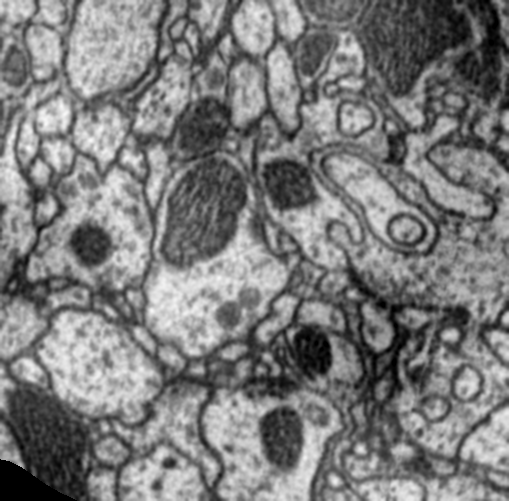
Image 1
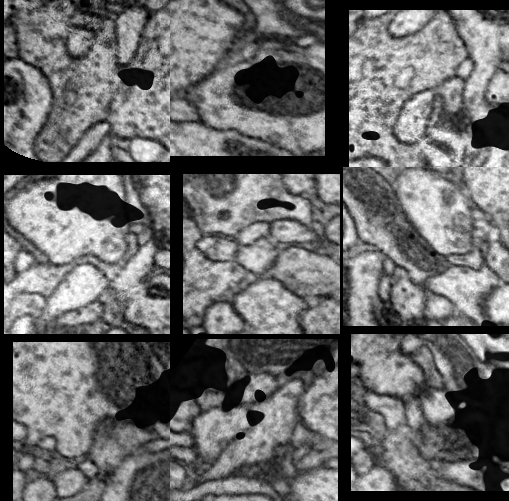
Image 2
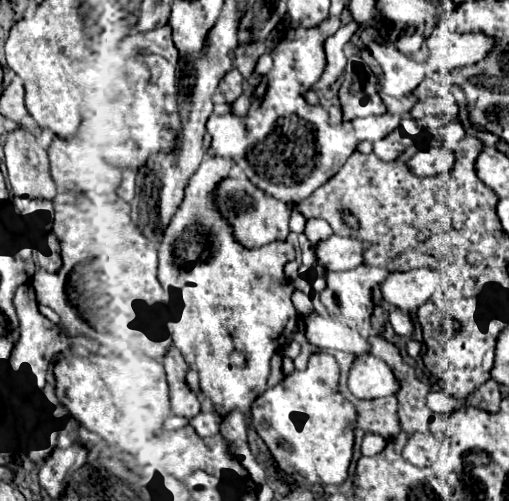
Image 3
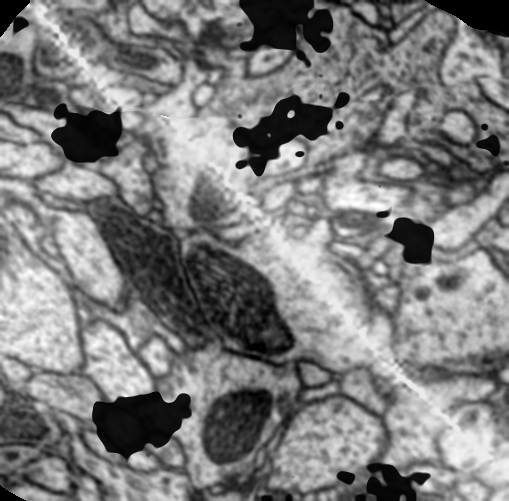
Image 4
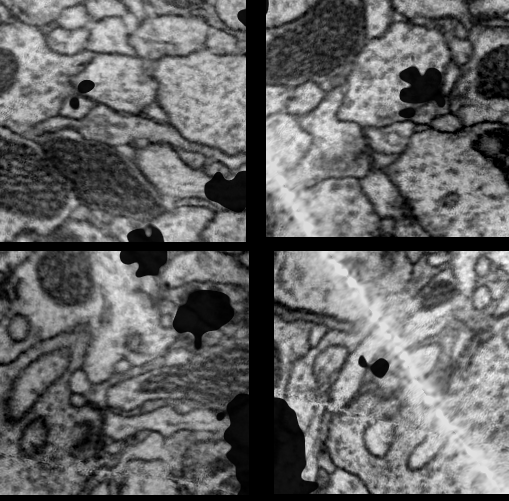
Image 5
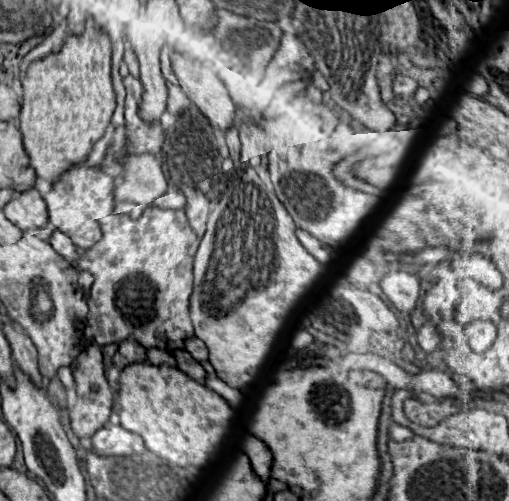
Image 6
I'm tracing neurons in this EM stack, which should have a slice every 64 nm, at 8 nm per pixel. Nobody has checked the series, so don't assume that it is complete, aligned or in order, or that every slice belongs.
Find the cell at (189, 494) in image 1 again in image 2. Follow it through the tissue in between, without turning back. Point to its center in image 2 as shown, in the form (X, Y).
(212, 431)

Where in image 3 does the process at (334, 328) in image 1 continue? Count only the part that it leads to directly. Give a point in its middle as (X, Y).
(224, 299)

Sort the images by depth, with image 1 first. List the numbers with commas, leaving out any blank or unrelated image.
1, 6, 5, 4, 2, 3

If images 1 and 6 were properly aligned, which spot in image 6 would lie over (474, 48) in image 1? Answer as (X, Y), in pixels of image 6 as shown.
(415, 34)

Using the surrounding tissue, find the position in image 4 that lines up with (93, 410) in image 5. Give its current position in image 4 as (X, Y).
(196, 58)

